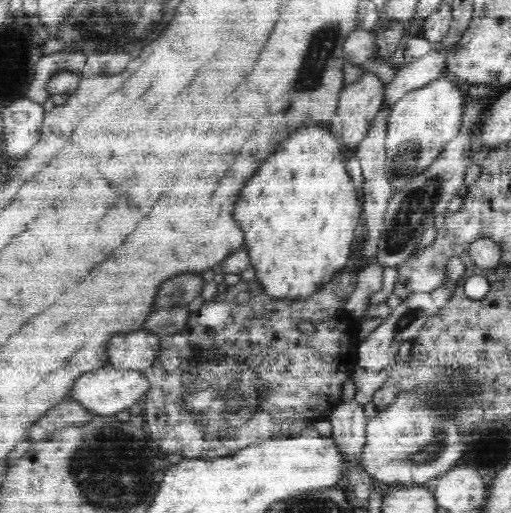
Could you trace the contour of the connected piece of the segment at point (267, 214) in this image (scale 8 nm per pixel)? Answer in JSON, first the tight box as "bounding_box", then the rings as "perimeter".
{"bounding_box":[235,126,363,300],"perimeter":[[[303,126],[297,134],[293,134],[293,138],[287,138],[285,142],[281,142],[281,146],[277,146],[277,154],[269,156],[269,162],[265,162],[265,166],[257,170],[257,174],[253,176],[253,182],[249,182],[249,186],[241,190],[241,198],[237,200],[237,206],[235,206],[235,222],[245,232],[243,248],[249,253],[250,265],[256,270],[256,279],[261,283],[265,293],[274,299],[307,300],[313,293],[319,292],[325,284],[329,284],[347,264],[347,260],[350,260],[353,240],[356,238],[355,230],[357,230],[357,224],[362,222],[363,216],[361,194],[356,190],[355,182],[349,177],[345,167],[345,160],[348,157],[344,151],[343,144],[331,126]]]}

